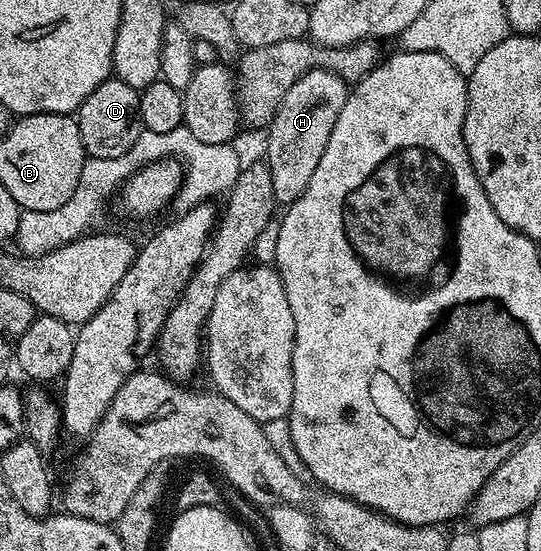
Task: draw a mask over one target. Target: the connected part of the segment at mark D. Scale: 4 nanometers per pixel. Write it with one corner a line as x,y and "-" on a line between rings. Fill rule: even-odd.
117,77
105,79
79,105
76,118
89,158
120,157
120,153
128,153
136,145
136,137
144,130
140,121
140,92
132,89
132,85
124,85

